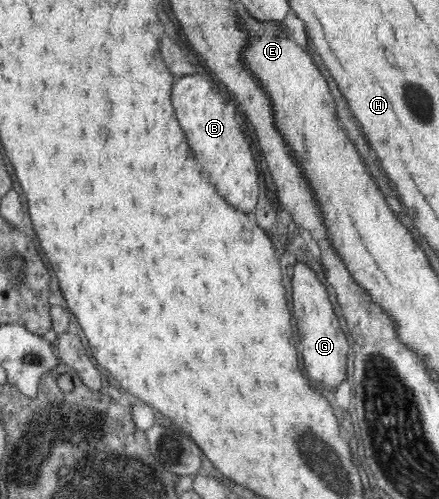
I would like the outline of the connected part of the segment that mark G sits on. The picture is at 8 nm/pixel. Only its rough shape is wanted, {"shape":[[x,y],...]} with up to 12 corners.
{"shape":[[293,266],[293,316],[311,380],[336,390],[349,344],[325,285]]}

